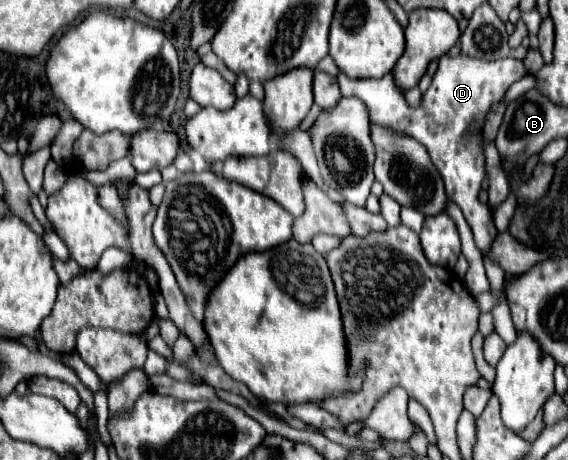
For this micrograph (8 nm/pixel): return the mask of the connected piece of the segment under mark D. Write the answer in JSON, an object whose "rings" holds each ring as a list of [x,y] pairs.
{"rings":[[[444,54],[434,74],[432,86],[422,96],[420,108],[410,108],[406,104],[402,92],[398,92],[394,86],[392,74],[386,74],[382,78],[352,80],[344,76],[344,72],[340,72],[338,84],[342,96],[356,96],[364,102],[370,120],[378,122],[380,126],[388,126],[392,130],[404,132],[416,138],[420,144],[424,144],[434,166],[444,178],[448,198],[452,198],[460,208],[472,208],[472,160],[482,158],[482,150],[476,138],[472,140],[464,138],[466,130],[474,120],[482,122],[490,106],[501,100],[508,88],[524,76],[526,76],[526,68],[522,60],[502,58],[490,61],[464,56],[464,54],[458,56]]]}

